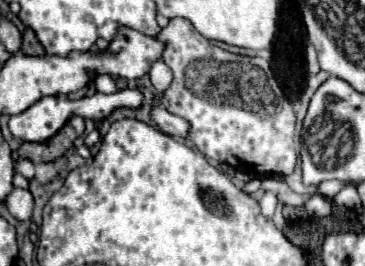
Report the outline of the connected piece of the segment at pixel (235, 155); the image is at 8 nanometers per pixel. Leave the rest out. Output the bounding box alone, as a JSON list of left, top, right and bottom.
[156,18,302,176]

